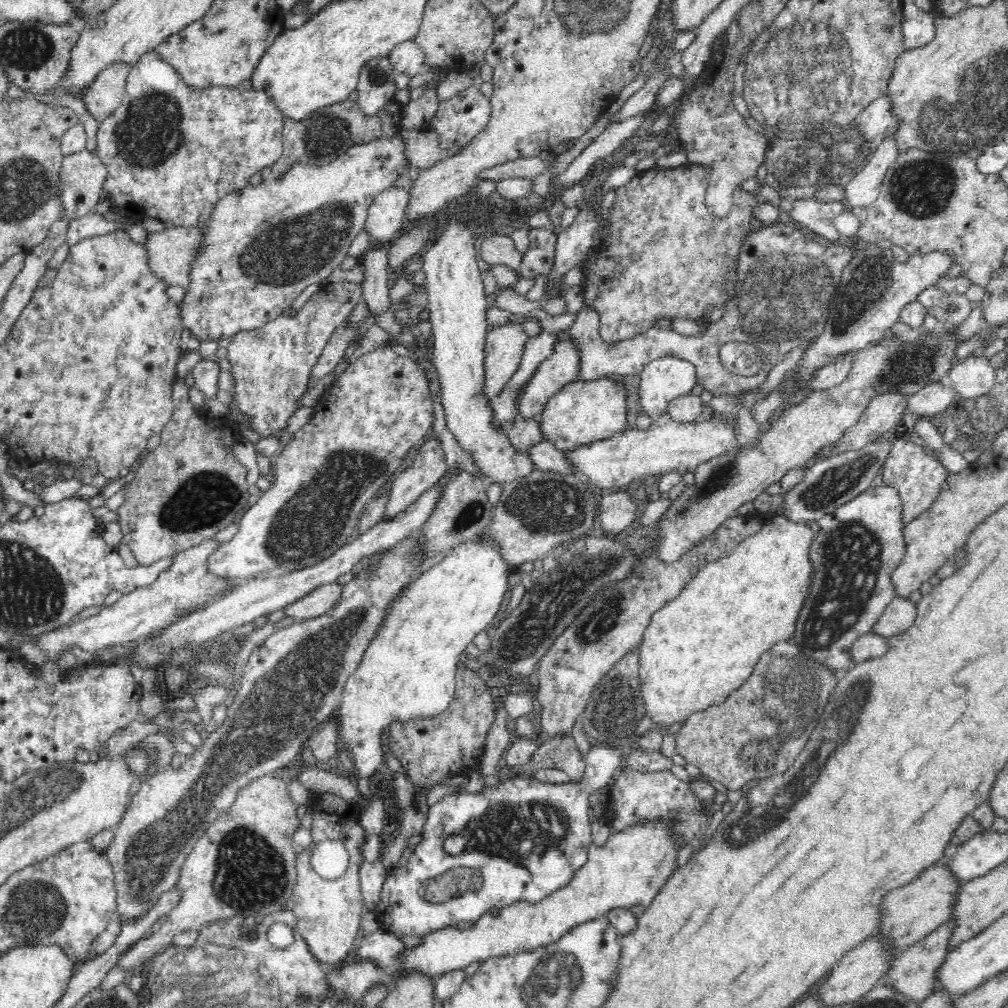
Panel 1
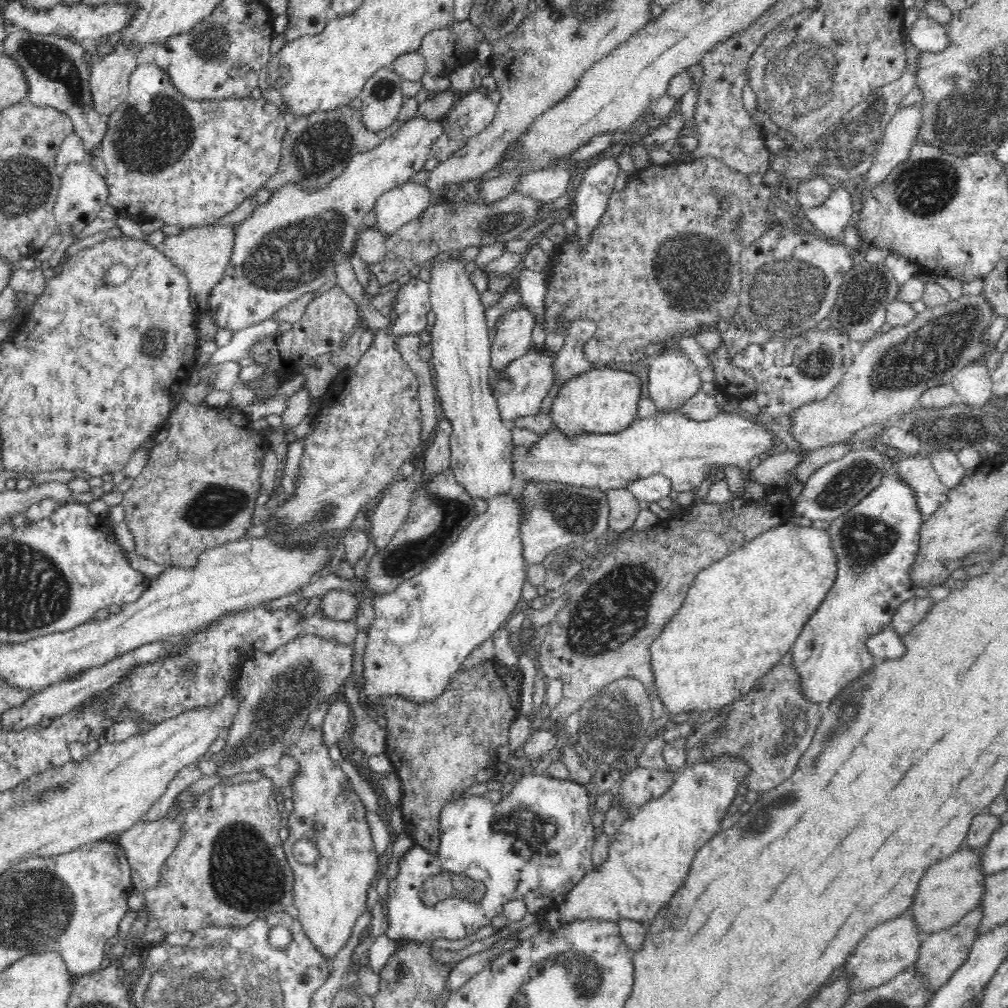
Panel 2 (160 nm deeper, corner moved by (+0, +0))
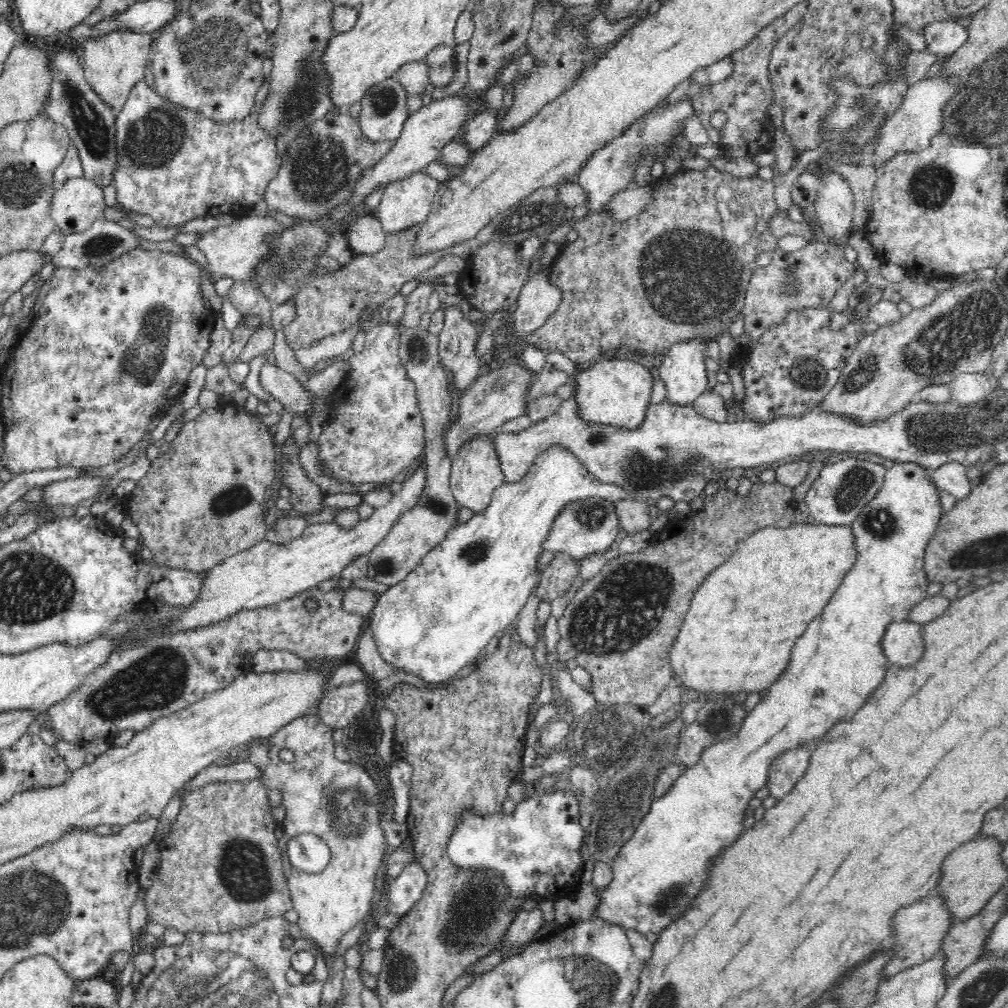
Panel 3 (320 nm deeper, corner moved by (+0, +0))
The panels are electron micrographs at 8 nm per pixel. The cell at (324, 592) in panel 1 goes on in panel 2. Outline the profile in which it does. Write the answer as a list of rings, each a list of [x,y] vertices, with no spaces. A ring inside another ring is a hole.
[[[333,588],[322,593],[317,610],[329,620],[350,621],[356,616],[357,597],[346,589]]]

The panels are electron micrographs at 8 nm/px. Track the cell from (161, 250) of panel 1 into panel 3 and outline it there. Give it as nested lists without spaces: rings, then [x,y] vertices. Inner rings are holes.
[[[247,214],[236,218],[232,225],[216,226],[208,232],[198,233],[198,238],[193,242],[193,245],[206,258],[210,278],[215,283],[222,278],[230,278],[234,281],[252,281],[251,270],[253,266],[267,253],[263,236],[268,231],[279,231],[282,227],[282,224],[268,216]]]

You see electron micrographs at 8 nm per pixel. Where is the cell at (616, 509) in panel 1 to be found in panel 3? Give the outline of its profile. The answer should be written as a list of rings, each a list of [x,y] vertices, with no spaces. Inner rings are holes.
[[[628,498],[614,504],[614,511],[622,530],[634,534],[650,527],[650,509],[646,502]]]

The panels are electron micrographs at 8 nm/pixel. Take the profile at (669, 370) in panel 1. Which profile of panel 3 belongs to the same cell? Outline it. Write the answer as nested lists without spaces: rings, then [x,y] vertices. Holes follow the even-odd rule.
[[[706,340],[678,342],[663,352],[664,358],[658,366],[658,376],[666,386],[665,402],[670,406],[688,406],[707,390]]]

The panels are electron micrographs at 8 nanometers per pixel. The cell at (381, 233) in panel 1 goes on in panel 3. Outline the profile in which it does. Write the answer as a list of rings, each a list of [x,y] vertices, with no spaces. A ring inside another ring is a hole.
[[[424,171],[412,173],[404,180],[398,180],[386,185],[380,204],[375,208],[373,216],[381,222],[382,228],[387,233],[401,232],[412,225],[426,222],[428,215],[432,212],[432,204],[440,188],[438,180],[432,178]]]

